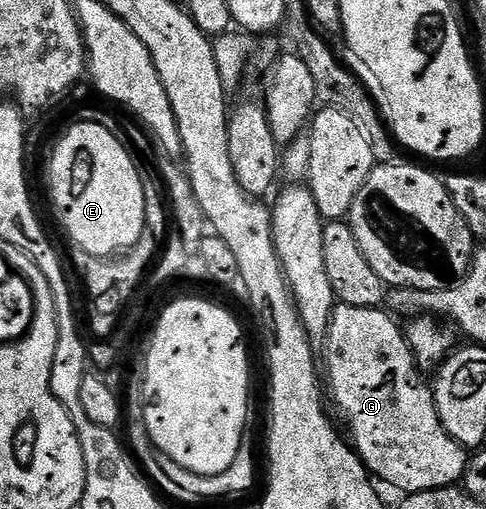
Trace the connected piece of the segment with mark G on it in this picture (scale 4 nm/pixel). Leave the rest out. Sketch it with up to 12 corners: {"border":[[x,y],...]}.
{"border":[[335,306],[324,379],[371,476],[461,484],[403,328]]}

